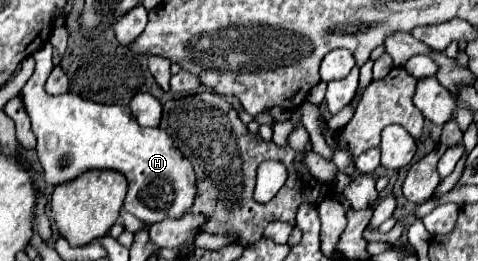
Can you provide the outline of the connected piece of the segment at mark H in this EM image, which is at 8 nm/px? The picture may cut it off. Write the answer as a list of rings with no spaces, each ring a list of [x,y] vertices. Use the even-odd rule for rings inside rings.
[[[49,42],[33,54],[36,62],[33,76],[27,80],[27,84],[21,90],[21,102],[25,102],[25,112],[31,120],[31,130],[37,136],[37,156],[43,168],[45,182],[51,186],[67,184],[87,170],[115,170],[115,172],[121,172],[129,182],[129,190],[123,202],[123,208],[127,212],[131,212],[133,216],[137,216],[139,220],[147,224],[155,224],[163,220],[165,216],[181,218],[193,206],[193,200],[197,194],[197,182],[195,182],[195,172],[193,172],[191,162],[179,152],[171,136],[161,128],[141,128],[133,120],[129,105],[107,106],[107,104],[91,102],[70,92],[60,96],[47,94],[43,86],[54,68],[52,55],[53,46]]]

